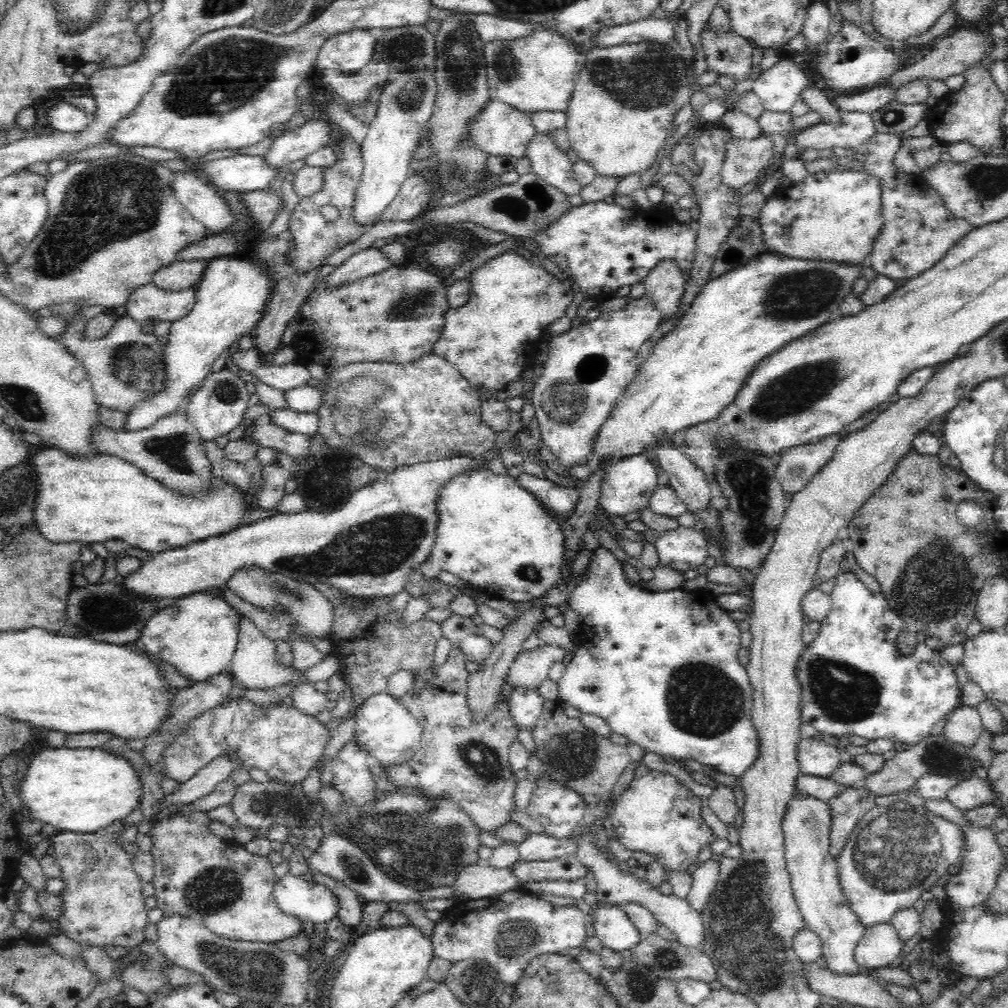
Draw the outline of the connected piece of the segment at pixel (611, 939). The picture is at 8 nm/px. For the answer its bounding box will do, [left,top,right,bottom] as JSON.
[588,904,641,953]

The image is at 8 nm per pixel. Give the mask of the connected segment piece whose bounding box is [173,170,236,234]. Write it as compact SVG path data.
M179 171L173 182L174 196L178 202L198 221L210 234L228 230L236 218L226 203L226 196L202 181L194 172Z

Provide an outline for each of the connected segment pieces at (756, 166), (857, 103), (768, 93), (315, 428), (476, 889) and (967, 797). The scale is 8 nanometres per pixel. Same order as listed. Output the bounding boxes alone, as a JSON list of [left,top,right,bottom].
[[722,135,777,190],[832,86,896,112],[752,50,810,113],[270,408,320,438],[452,862,521,900],[947,776,997,812]]

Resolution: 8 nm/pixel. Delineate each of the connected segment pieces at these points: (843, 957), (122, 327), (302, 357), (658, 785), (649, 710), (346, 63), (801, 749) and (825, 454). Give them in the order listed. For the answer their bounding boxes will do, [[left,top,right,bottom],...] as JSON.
[[782,791,865,974],[56,316,168,413],[291,266,449,371],[611,764,714,889],[557,546,759,779],[314,29,375,75],[798,724,841,777],[775,435,843,493]]

